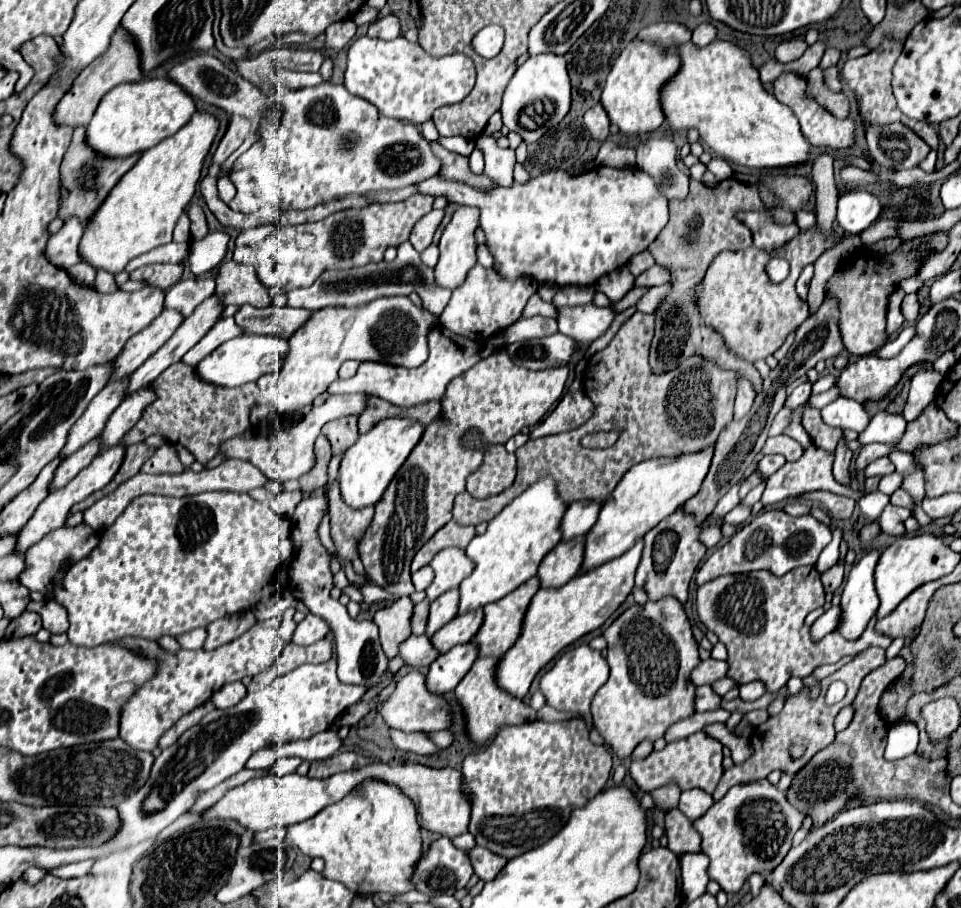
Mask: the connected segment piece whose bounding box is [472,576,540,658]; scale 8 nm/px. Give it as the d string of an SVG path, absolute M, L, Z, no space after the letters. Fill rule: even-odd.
M534 576L516 588L512 596L504 596L504 600L498 600L496 604L488 604L488 608L484 608L484 622L472 638L480 658L504 654L516 642L524 612L538 588L540 584Z

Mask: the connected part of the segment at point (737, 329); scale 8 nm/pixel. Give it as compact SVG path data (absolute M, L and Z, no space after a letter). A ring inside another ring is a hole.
M814 226L808 232L800 232L794 240L782 246L780 252L764 252L754 246L736 252L720 252L710 264L702 282L694 288L700 318L724 338L730 352L734 352L738 358L750 364L756 360L766 360L766 356L774 354L784 344L786 336L810 316L808 302L796 294L794 284L802 268L816 262L816 258L828 246L830 242L820 234L818 226ZM774 256L790 262L790 276L780 284L774 284L766 274L766 264Z

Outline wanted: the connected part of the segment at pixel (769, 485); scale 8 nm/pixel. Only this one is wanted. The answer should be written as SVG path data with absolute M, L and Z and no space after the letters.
M810 446L804 450L802 458L796 460L796 462L786 462L778 472L774 472L770 478L766 478L766 488L764 488L764 494L762 494L762 504L768 508L768 506L774 506L790 496L798 496L806 490L830 490L830 492L836 492L836 494L844 494L844 496L850 496L850 488L842 486L840 482L834 480L832 476L832 460L834 460L834 454L828 454L824 452L822 448L816 448L816 446Z

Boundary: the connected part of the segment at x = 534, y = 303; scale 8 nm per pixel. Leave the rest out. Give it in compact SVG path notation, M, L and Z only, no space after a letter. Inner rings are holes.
M534 294L528 300L528 304L526 304L524 312L522 312L522 318L532 318L532 316L550 316L550 318L556 318L556 312L558 312L558 308L554 304L542 302L540 296Z

